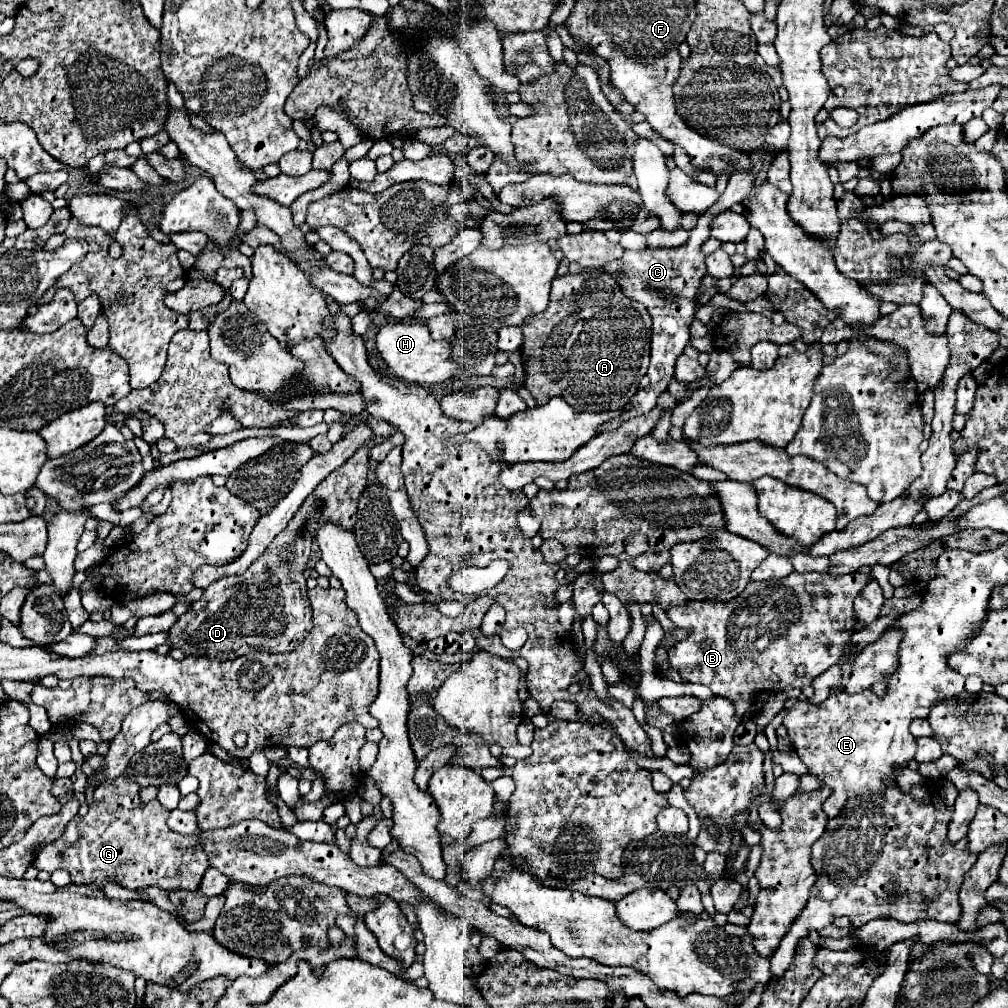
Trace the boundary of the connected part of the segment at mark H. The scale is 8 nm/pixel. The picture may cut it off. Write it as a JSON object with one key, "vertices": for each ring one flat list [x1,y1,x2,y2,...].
{"vertices":[[388,323,388,325,380,327,380,331,376,335,376,349,382,355,382,359,388,363,392,373,398,379,404,379,408,383,418,383,418,385,444,383,460,367,452,359,450,341,444,341,444,339,434,341,424,323]]}

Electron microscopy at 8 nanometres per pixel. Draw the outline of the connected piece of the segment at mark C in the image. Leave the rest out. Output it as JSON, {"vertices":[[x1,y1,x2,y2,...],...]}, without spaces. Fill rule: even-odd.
{"vertices":[[748,173,734,175,728,181,726,191,718,197,718,201,698,217,698,223,690,231,690,237,684,245,674,247,674,249,626,251,620,259,604,265,604,271,608,275,616,277,622,293,630,299,644,303,650,317,652,317,652,357,650,357,650,367,648,367,650,369,648,375,652,377,652,381,648,387,640,389,638,395,632,399,632,411,626,411,624,415,620,415,612,423,608,423,608,427,618,427,626,419,648,413,656,405,658,395,664,389,668,389,670,381,674,379,674,363,676,363,676,357,682,355,684,347,690,341,690,325,692,325,694,313,696,313,696,295,698,295,700,283,706,275,706,265,704,265,706,255,702,253,702,245,710,237,712,219,716,215,724,213,726,209,730,209,734,203,740,203,744,199,744,195,748,195,748,191,752,189,752,183,754,183,752,179,754,177],[652,369,656,369,656,371,652,371],[660,369,664,369,664,371,660,371],[656,377,660,377,660,379,656,379]]}

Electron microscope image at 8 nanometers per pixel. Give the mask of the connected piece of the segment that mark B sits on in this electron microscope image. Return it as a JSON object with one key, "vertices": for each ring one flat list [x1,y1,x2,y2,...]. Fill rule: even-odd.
{"vertices":[[792,573,788,575,788,579,778,579,778,581,752,581,736,599,728,601,728,603,712,603,712,601,690,601,686,603,684,607,672,607,672,611,668,611,668,617,674,621,674,625,678,627,688,627,692,629,692,635,684,641,684,643,676,643,676,647,672,647,672,651,668,651,668,659,670,659,670,665,674,665,682,679,686,683,702,683,706,687,710,687,714,691,714,695,720,695,720,697,728,697,734,707,736,707,736,717,738,721,750,721,750,719,756,719,762,711,762,707,766,705,766,701,776,695,776,693,782,693,786,685,794,685,794,687,804,687,808,683,812,683,818,675,822,675,828,667,836,665,846,649,846,645,850,643,850,637,854,633,854,615,852,615,852,603,856,599,856,595,872,581,872,575,864,575,864,573,850,573,850,575,842,575,840,579,828,579,828,575,824,573],[798,667,804,667,804,673,798,675]]}

